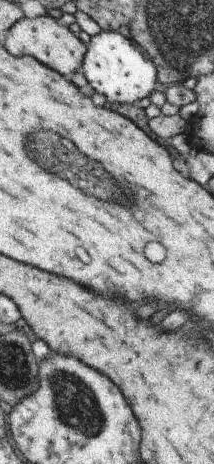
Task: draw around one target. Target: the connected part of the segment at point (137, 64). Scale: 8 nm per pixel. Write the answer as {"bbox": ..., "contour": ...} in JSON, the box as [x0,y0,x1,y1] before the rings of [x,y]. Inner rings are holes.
{"bbox":[82,30,161,103],"contour":[[[103,30],[92,38],[82,69],[90,86],[104,94],[109,103],[131,103],[143,100],[161,88],[161,72],[154,58],[135,39],[119,31]]]}

